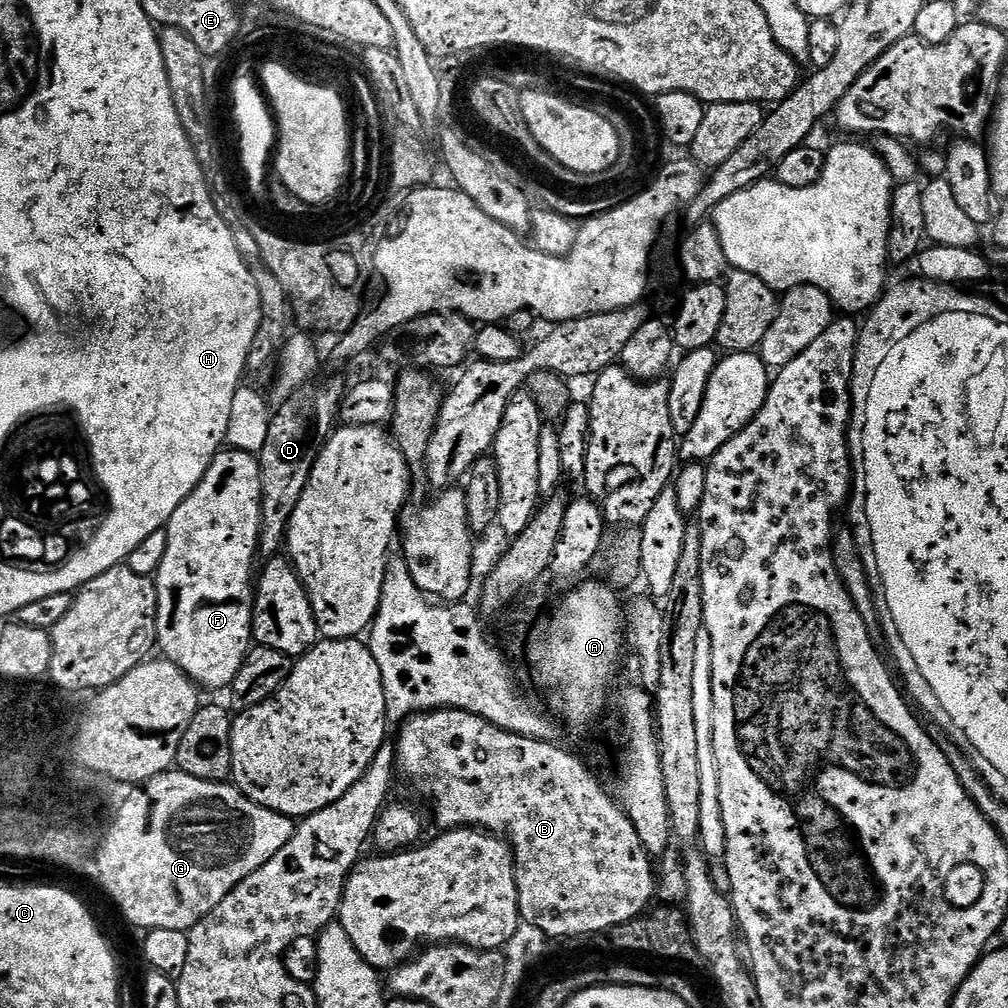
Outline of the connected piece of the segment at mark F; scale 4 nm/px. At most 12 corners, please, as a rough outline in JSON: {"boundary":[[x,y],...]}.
{"boundary":[[221,450],[168,520],[155,643],[201,689],[253,647],[260,462]]}

